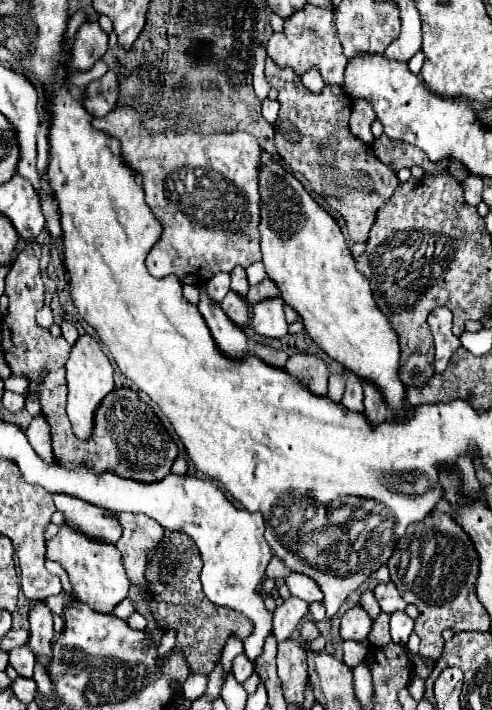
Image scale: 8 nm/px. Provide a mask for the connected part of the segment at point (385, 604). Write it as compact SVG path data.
M387 582L387 584L377 584L373 588L373 594L379 602L379 608L381 612L387 612L387 614L393 614L397 610L405 610L405 600L401 598L399 590L393 586L393 582Z

